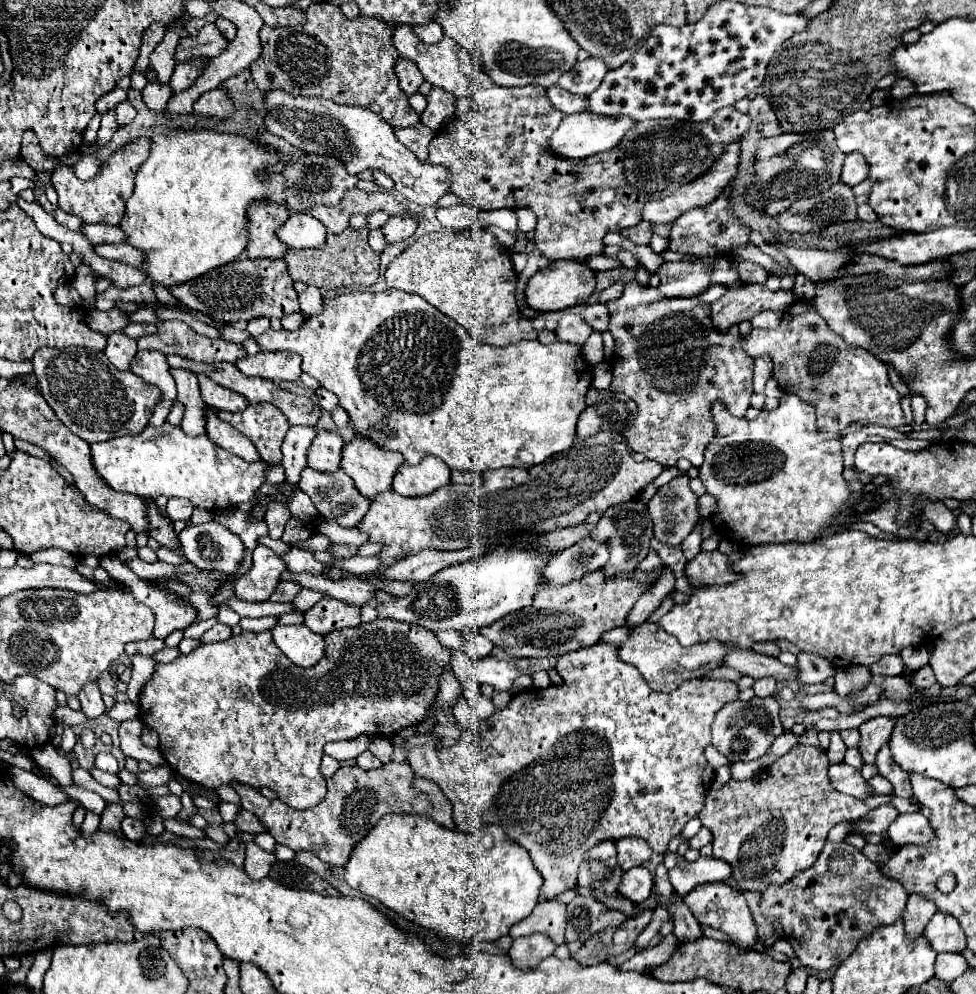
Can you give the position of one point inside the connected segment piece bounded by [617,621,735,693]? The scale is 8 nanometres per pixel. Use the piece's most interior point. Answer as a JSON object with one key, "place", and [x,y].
{"place":[665,664]}

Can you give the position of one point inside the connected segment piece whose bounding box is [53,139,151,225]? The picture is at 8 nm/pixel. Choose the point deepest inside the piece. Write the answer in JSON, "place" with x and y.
{"place":[102,200]}

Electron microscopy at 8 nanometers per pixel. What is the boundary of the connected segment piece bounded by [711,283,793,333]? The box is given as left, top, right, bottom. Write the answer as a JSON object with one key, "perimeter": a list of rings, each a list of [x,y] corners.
{"perimeter":[[[747,285],[745,289],[731,289],[723,297],[719,297],[711,305],[711,323],[715,329],[725,333],[731,325],[739,325],[741,321],[751,321],[757,313],[769,309],[769,311],[785,311],[793,303],[793,291],[769,291],[765,285]]]}

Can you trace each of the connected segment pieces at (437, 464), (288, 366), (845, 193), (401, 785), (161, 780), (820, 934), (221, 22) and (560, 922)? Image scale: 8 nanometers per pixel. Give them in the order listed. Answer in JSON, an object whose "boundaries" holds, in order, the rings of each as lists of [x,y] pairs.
{"boundaries":[[[[425,457],[419,465],[401,465],[395,473],[393,489],[403,497],[423,497],[433,493],[435,489],[447,485],[449,467],[439,457]]],[[[257,353],[253,357],[243,357],[235,363],[243,375],[263,377],[271,381],[295,381],[301,371],[301,357],[297,353]]],[[[835,183],[827,191],[795,201],[775,219],[785,233],[817,233],[833,223],[855,221],[857,203],[853,189],[845,183]]],[[[391,761],[373,771],[365,771],[357,765],[341,767],[335,777],[327,779],[325,799],[305,811],[291,809],[279,799],[267,799],[253,787],[237,787],[237,791],[241,797],[241,807],[255,813],[261,825],[275,837],[277,843],[287,845],[293,851],[311,851],[321,861],[339,867],[349,861],[353,847],[377,825],[377,821],[389,813],[425,815],[445,829],[455,829],[449,799],[433,781],[417,777],[407,763]]],[[[131,757],[127,759],[125,769],[131,771],[131,773],[137,777],[137,781],[139,781],[139,785],[141,785],[143,789],[167,785],[173,778],[173,771],[168,765],[155,767],[151,769],[151,771],[141,771],[141,769],[137,767],[137,761],[131,759]]],[[[841,841],[825,843],[815,865],[797,873],[785,885],[771,885],[763,893],[761,911],[771,921],[781,919],[787,939],[805,967],[827,971],[841,965],[855,951],[859,939],[869,937],[877,927],[893,925],[903,917],[907,891],[871,863],[859,849]]],[[[217,17],[217,19],[215,19],[215,25],[217,25],[217,29],[221,31],[221,35],[223,35],[225,39],[229,39],[229,41],[235,39],[237,29],[235,29],[235,25],[233,25],[231,21],[227,21],[227,19],[223,19],[223,17]]],[[[541,901],[527,919],[511,927],[509,935],[517,939],[521,935],[545,933],[547,937],[551,937],[553,943],[561,945],[565,941],[565,927],[567,927],[565,905],[559,901]]]]}

